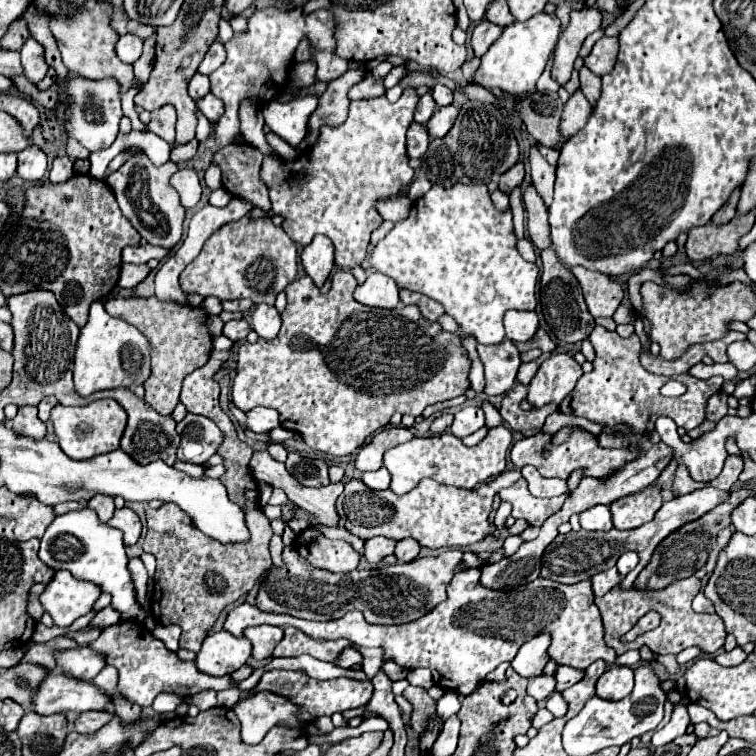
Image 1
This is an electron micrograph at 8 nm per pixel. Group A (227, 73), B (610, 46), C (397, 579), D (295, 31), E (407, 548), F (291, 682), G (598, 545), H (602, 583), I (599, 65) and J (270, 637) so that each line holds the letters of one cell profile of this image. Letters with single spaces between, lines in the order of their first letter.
A D
B I
C
E
F
G
H
J

